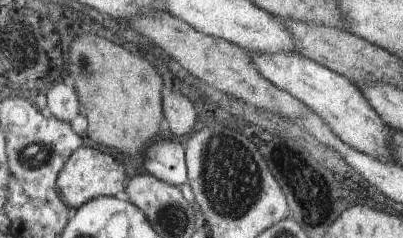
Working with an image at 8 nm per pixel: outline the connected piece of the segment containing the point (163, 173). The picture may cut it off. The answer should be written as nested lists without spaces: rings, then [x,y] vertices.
[[[157,140],[146,150],[143,162],[148,173],[174,186],[189,181],[186,150],[181,142]]]

